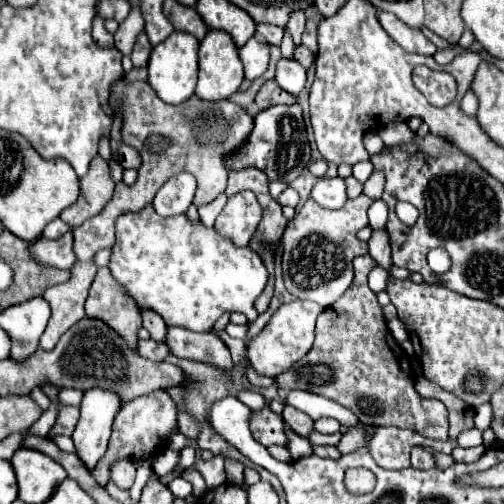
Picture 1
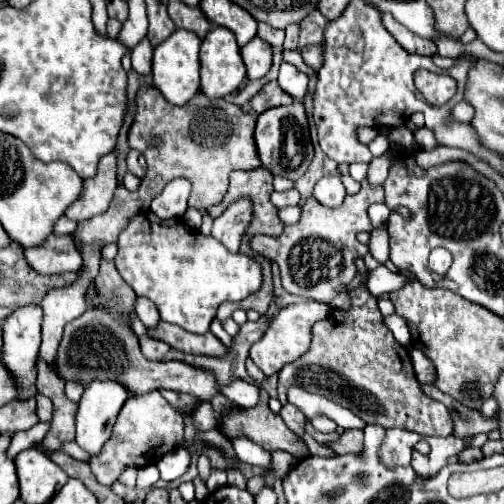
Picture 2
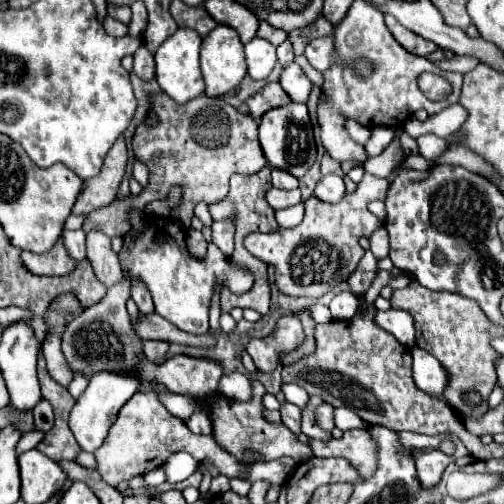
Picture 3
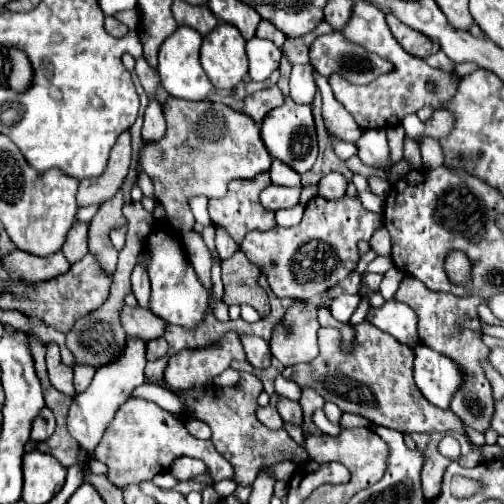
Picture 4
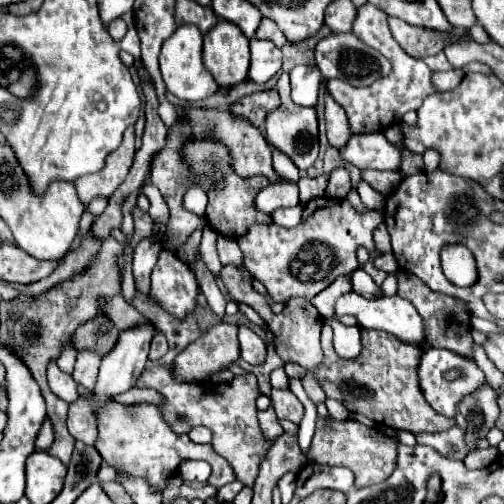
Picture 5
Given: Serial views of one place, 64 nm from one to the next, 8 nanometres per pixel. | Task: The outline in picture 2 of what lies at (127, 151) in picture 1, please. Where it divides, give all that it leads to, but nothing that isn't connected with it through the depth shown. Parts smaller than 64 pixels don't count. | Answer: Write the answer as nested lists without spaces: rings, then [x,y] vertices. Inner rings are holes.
[[[130,150],[126,160],[128,160],[128,170],[134,176],[144,178],[144,174],[146,174],[146,160],[144,160],[144,156],[140,156],[140,152],[136,152],[136,150]]]

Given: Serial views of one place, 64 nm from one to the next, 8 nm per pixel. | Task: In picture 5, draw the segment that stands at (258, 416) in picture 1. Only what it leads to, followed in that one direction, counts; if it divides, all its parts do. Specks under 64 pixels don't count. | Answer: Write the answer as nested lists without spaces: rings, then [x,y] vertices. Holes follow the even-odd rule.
[[[152,366],[142,372],[136,382],[136,388],[152,388],[162,394],[162,404],[158,406],[162,418],[168,422],[174,434],[188,434],[194,426],[206,426],[214,434],[214,450],[224,456],[236,472],[236,478],[246,486],[254,486],[258,476],[260,460],[266,456],[272,442],[264,440],[262,430],[258,426],[258,408],[256,398],[260,396],[258,382],[254,374],[238,376],[226,384],[214,382],[178,382],[174,378],[172,366]],[[178,414],[184,414],[186,420],[178,420]]]

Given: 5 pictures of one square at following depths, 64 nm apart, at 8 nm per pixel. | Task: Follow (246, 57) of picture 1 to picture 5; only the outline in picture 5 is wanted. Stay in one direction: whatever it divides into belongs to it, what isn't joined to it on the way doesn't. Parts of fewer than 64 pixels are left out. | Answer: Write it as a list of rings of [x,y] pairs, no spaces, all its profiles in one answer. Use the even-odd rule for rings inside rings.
[[[252,38],[250,40],[250,52],[252,52],[250,72],[248,72],[250,80],[254,80],[258,84],[264,84],[276,72],[280,72],[280,68],[282,68],[282,52],[272,42]]]

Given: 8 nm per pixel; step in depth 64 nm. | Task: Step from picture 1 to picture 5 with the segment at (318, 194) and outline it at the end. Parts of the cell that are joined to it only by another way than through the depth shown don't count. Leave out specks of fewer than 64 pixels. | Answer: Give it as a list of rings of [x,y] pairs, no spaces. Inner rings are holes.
[[[336,168],[332,174],[330,174],[330,182],[328,182],[328,188],[326,192],[332,196],[332,198],[346,198],[346,194],[350,192],[352,188],[352,182],[350,182],[350,174],[346,168]]]

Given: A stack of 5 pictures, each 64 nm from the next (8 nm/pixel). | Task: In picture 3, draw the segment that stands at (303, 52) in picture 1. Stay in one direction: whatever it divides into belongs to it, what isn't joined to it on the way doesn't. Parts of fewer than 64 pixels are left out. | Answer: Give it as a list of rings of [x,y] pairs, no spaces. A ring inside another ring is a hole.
[[[332,36],[314,38],[314,40],[306,46],[304,56],[308,58],[308,62],[310,62],[318,72],[326,72],[332,64],[338,62],[336,52],[334,52],[334,38],[332,38]]]

